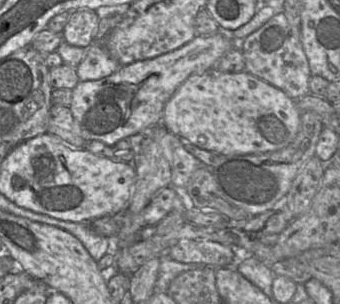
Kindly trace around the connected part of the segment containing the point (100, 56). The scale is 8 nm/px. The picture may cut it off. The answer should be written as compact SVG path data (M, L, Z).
M106 39L104 42L93 42L88 48L85 58L76 67L80 81L99 80L118 71L122 66L108 52Z

